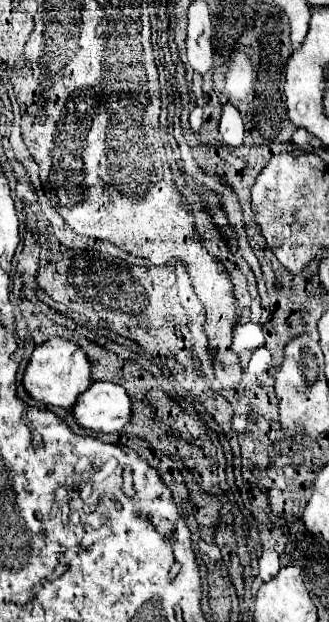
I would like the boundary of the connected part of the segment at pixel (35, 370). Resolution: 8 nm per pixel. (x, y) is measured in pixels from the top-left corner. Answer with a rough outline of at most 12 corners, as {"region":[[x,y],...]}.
{"region":[[53,337],[35,347],[25,391],[71,409],[91,385],[89,357]]}

